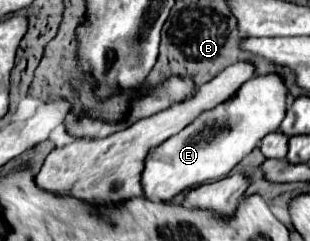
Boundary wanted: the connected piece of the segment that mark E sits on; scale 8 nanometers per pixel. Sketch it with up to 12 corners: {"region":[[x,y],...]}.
{"region":[[282,76],[232,98],[150,148],[144,198],[170,202],[228,176],[280,128]]}

